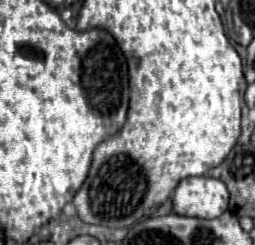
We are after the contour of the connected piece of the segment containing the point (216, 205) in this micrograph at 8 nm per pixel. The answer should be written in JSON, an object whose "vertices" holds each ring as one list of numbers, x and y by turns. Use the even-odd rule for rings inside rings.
{"vertices":[[210,176,184,178,174,192,174,212,196,218,218,218,228,210,228,188]]}

